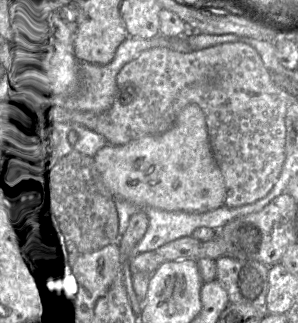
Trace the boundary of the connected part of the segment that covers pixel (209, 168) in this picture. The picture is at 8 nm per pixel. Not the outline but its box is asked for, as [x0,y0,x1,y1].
[93,104,226,213]

